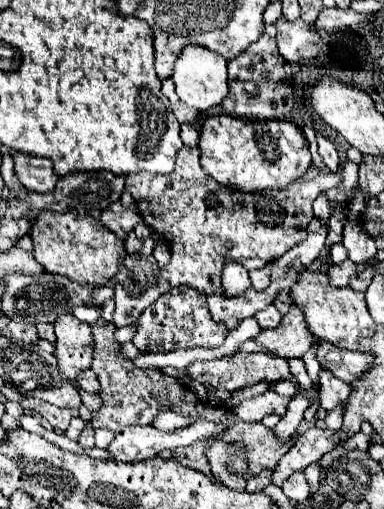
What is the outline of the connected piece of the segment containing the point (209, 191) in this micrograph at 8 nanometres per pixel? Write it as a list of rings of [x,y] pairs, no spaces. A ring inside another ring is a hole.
[[[182,147],[178,157],[176,157],[176,169],[170,175],[152,175],[152,173],[138,173],[138,187],[134,185],[126,185],[126,189],[132,193],[144,223],[154,229],[158,235],[162,235],[162,239],[168,243],[172,259],[168,265],[164,265],[160,269],[160,275],[156,277],[156,281],[152,285],[146,287],[146,291],[142,293],[142,297],[134,299],[128,297],[125,289],[120,284],[116,284],[114,288],[114,325],[116,327],[126,327],[126,325],[134,325],[140,317],[140,313],[152,303],[156,301],[162,293],[166,293],[168,289],[176,287],[176,285],[192,285],[194,289],[200,289],[206,295],[226,295],[222,289],[222,269],[226,263],[236,261],[240,265],[244,265],[246,269],[260,269],[272,261],[276,261],[278,257],[282,257],[288,249],[292,249],[294,245],[298,245],[304,237],[306,237],[306,227],[308,223],[314,219],[312,213],[312,203],[318,197],[318,193],[332,188],[337,188],[342,179],[341,172],[338,171],[335,177],[330,177],[328,173],[320,173],[308,179],[298,179],[292,181],[288,187],[284,189],[268,189],[264,193],[240,193],[240,191],[232,191],[232,189],[224,189],[220,183],[212,181],[204,169],[200,167],[200,151],[198,147]]]

